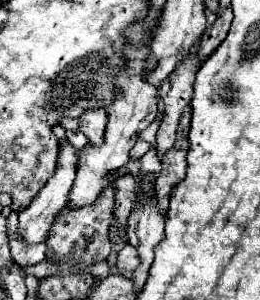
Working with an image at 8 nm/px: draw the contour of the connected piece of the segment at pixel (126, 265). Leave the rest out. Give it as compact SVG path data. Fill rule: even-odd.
M126 243L126 245L124 245L124 249L118 253L118 263L116 263L118 273L122 273L124 277L132 277L138 265L140 265L138 249L136 249L134 245Z

